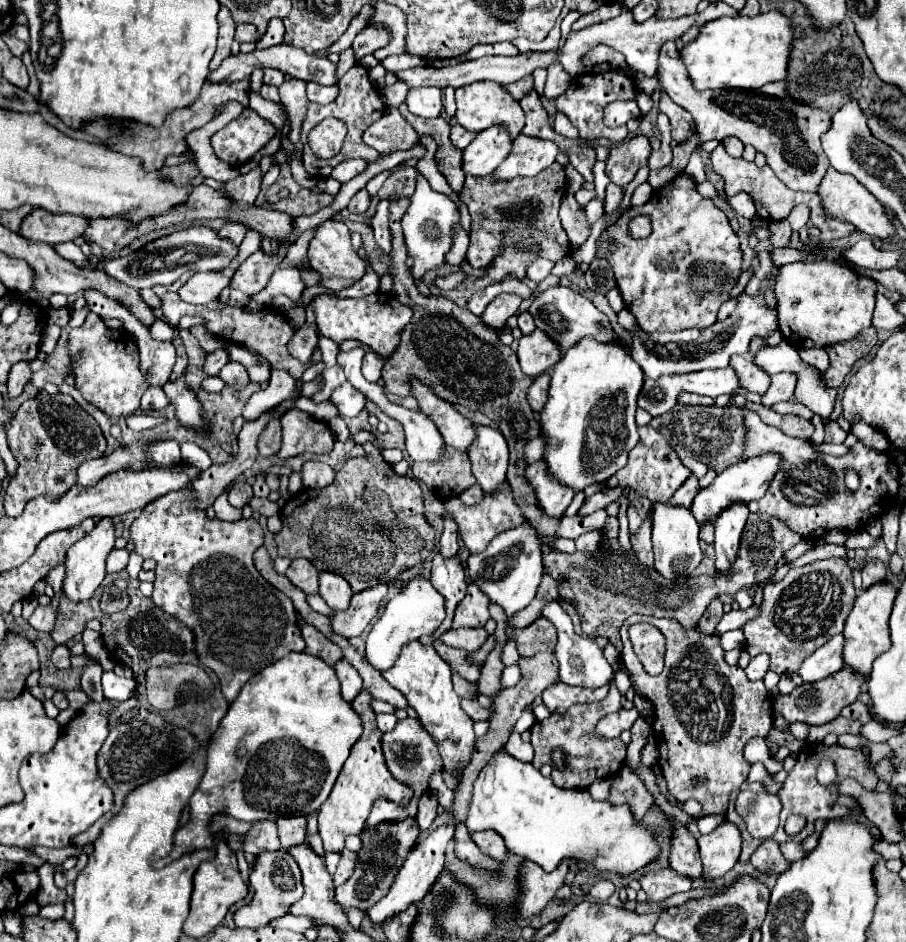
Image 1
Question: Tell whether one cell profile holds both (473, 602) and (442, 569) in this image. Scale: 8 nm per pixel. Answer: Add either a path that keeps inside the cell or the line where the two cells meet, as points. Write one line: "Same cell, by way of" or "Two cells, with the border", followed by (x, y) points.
Two cells, with the border (451, 629), (455, 610), (457, 609), (457, 606), (461, 603), (461, 600), (465, 598), (469, 582)

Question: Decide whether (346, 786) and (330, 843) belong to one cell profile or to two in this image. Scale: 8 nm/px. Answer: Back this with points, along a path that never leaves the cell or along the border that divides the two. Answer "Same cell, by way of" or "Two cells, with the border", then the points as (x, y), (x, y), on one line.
Same cell, by way of (340, 815)

